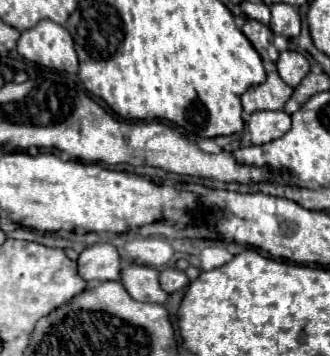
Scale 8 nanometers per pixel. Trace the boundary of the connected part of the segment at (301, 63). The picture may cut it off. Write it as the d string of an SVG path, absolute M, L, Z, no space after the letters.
M292 50L280 52L276 68L278 68L280 78L292 88L296 88L302 82L302 78L310 72L308 60L300 52L292 52Z

